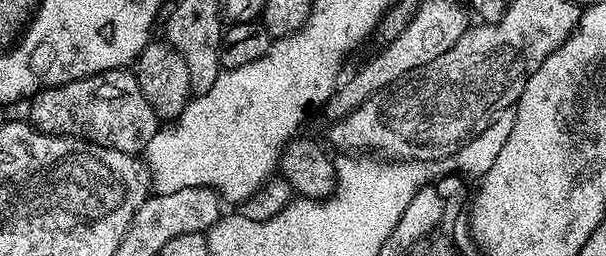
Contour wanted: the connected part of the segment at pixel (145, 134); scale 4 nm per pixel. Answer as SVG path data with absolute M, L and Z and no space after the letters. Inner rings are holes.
M130 70L102 71L100 75L90 75L88 79L78 79L62 83L56 87L46 87L32 95L31 118L32 127L36 127L46 135L68 135L74 139L84 139L86 143L96 143L126 155L138 156L146 152L149 141L159 131L161 120L156 115L153 105L145 101L145 93L141 93L141 85L137 85L137 77Z

